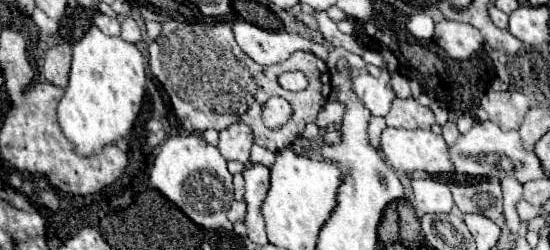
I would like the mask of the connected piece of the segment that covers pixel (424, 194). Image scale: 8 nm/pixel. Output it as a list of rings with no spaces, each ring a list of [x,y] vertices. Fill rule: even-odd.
[[[414,178],[412,192],[414,192],[414,208],[420,214],[426,214],[426,212],[442,214],[442,212],[450,212],[454,206],[450,188],[438,180]]]

